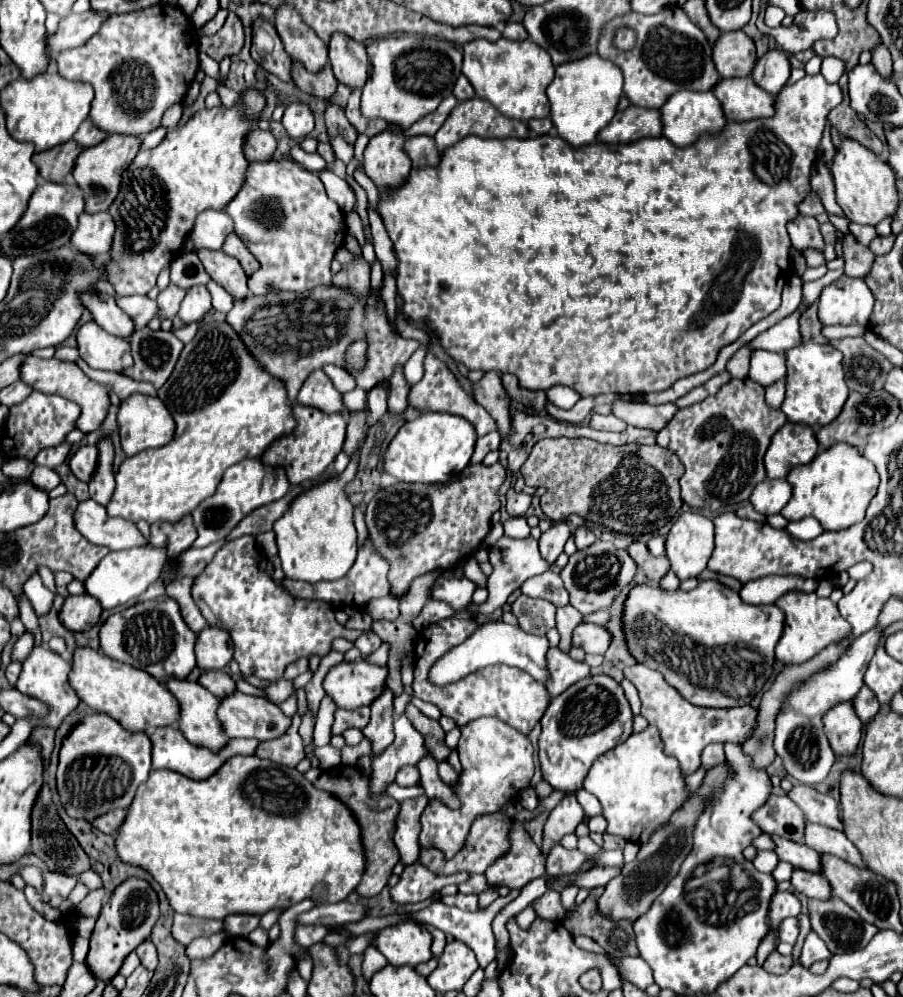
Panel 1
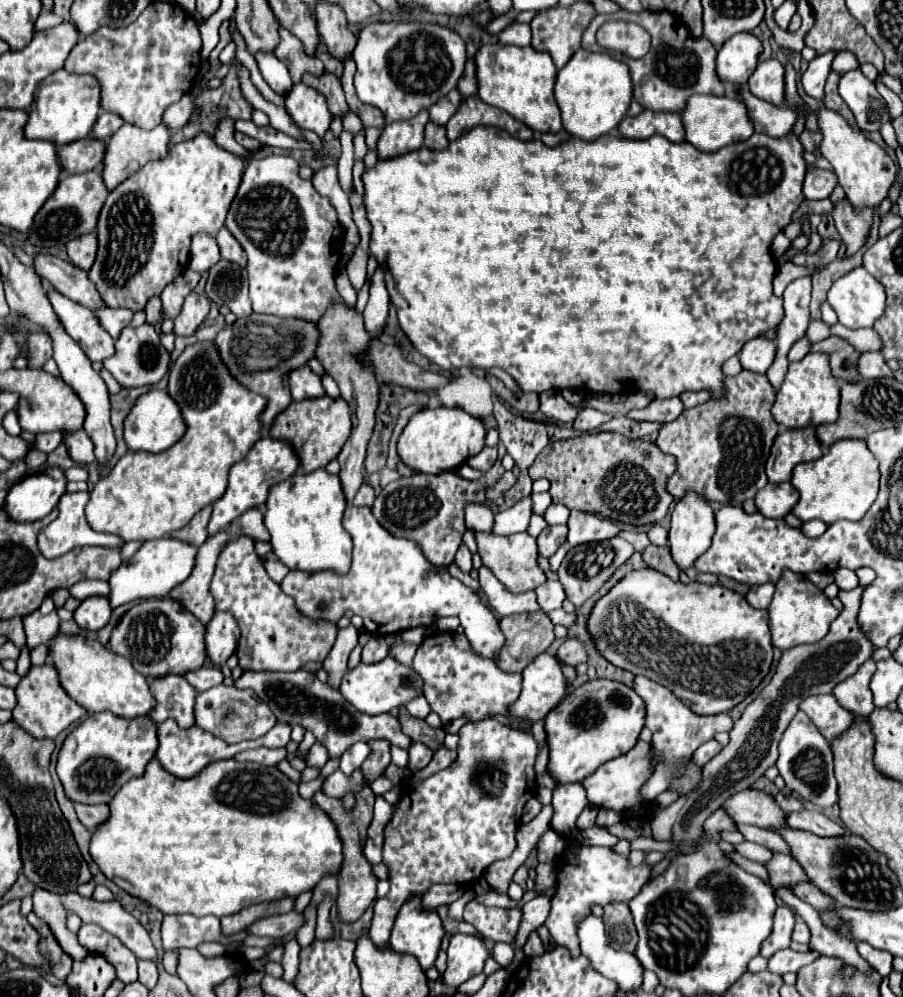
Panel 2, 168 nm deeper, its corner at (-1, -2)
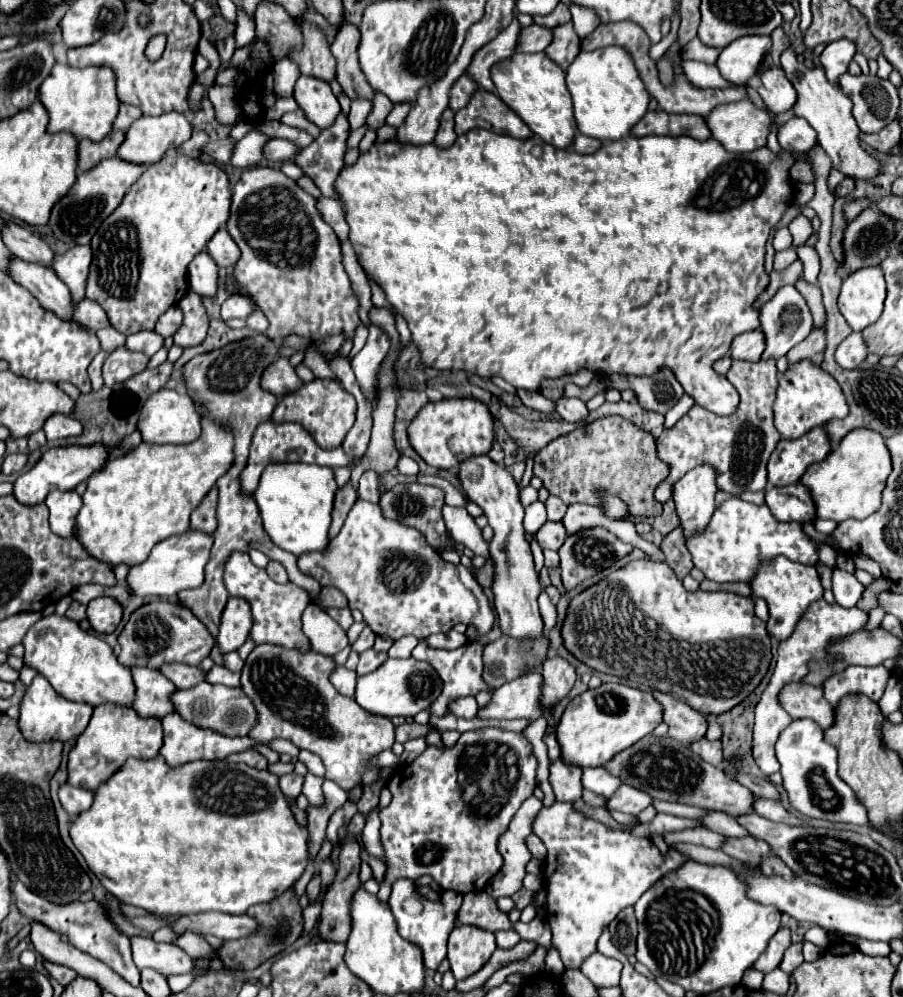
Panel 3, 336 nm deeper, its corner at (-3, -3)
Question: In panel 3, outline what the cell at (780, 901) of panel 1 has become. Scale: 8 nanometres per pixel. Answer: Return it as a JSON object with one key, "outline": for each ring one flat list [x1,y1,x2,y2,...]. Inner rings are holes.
{"outline":[[780,927,780,931,770,939,764,955,760,955,760,959,754,963,754,967,762,973,768,973,772,969,778,967,782,953,786,951,786,947,790,947,792,939,790,939,790,929,788,927]]}

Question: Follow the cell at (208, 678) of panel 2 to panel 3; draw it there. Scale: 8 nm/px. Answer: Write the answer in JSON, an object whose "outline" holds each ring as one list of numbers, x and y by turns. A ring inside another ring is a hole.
{"outline":[[170,663,166,667,160,667,160,671,176,685,176,689,190,689,202,681,206,681,206,671,194,665,180,665]]}

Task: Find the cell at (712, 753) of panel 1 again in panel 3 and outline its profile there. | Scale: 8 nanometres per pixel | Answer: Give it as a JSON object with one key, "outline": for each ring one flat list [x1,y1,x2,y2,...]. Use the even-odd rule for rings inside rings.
{"outline":[[700,739,696,743,690,745,692,753,700,755,704,761,708,761,710,765,720,765,722,763,722,745,720,741,708,741,708,739]]}

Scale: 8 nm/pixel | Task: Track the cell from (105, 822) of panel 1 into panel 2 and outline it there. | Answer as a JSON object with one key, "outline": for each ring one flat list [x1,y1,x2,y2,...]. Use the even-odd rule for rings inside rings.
{"outline":[[74,802,74,810,76,810,76,816,78,820,92,832,94,826,98,826,102,820,108,818,108,806,106,804,80,804,80,802]]}

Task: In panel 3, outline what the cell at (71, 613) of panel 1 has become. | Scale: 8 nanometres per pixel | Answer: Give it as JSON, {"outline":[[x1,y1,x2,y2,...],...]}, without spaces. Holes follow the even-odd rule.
{"outline":[[98,597,88,603,88,621,98,633,112,633,122,621,122,605,112,597]]}

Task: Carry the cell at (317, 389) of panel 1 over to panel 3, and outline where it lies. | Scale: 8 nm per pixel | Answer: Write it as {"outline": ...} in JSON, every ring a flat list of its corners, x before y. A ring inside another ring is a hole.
{"outline":[[286,357,278,359,276,363,272,363,262,377,262,387,272,391,276,397,284,397,288,395,288,391,296,391,296,387,300,387,302,379,296,375,296,369,290,365,290,361]]}

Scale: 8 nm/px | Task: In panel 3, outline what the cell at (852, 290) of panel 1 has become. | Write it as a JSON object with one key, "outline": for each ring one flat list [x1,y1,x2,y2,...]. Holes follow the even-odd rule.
{"outline":[[864,267,848,275,838,295,838,307,854,331,864,331,882,315,886,283,880,267]]}

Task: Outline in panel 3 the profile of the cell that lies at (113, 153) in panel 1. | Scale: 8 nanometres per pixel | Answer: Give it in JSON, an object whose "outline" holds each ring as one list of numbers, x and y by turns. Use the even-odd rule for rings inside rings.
{"outline":[[168,113,158,117,140,117,126,131,126,139,118,149,118,157,128,163,152,165,160,161,168,149,180,147,190,139,192,127,182,113]]}

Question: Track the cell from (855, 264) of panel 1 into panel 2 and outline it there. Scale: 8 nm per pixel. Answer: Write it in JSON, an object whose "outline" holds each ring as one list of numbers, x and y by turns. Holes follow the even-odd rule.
{"outline":[[842,198,834,206,832,218,834,218,836,230,838,230,844,246,846,246,846,252,848,254,858,252,862,248,862,244,866,242,868,230,872,226,872,210,864,208,860,214,860,210,856,212,848,198]]}

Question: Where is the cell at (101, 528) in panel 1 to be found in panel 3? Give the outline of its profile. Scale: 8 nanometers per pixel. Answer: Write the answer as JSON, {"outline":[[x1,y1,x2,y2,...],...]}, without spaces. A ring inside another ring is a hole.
{"outline":[[52,491,46,497,50,509,50,529,60,537,76,535,76,515,82,507,82,497,76,491]]}

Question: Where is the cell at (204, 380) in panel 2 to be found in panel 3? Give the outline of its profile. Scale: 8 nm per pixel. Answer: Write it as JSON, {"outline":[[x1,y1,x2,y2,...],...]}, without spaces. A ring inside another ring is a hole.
{"outline":[[202,415,202,433,190,445,162,445,150,451,148,443,140,443,88,479,84,507,76,517,78,541,100,561,142,563,156,543,188,531,190,513,228,471,232,459,232,431,216,427,208,415]]}

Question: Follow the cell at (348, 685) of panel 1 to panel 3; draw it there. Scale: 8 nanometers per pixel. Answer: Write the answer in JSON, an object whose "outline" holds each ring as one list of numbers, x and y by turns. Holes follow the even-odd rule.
{"outline":[[386,659,376,671,358,677,356,683,356,703,364,707,366,711,384,715,384,717,394,717,394,715,404,715,404,717,414,717,422,709,428,709,430,703,440,695,442,691,442,681,438,673,428,667,424,661,416,659]]}

